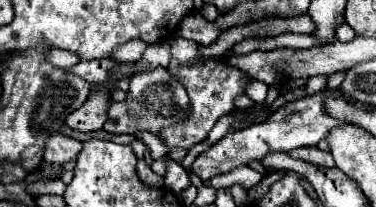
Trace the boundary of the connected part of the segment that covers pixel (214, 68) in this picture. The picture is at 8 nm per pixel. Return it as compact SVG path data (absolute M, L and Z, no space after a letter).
M175 37L175 41L171 43L171 63L167 67L167 71L171 73L173 79L177 79L189 93L189 109L191 113L171 125L171 127L165 127L161 133L159 133L159 139L165 143L165 147L171 151L175 147L179 149L191 149L193 145L197 143L203 143L209 135L209 131L213 129L213 125L219 121L219 117L231 113L235 109L235 99L239 95L245 93L245 87L253 81L251 75L243 73L241 69L229 65L227 59L235 57L237 53L233 49L227 49L223 57L219 59L213 59L213 57L203 57L201 51L199 51L199 45L195 41L187 41L183 37Z

